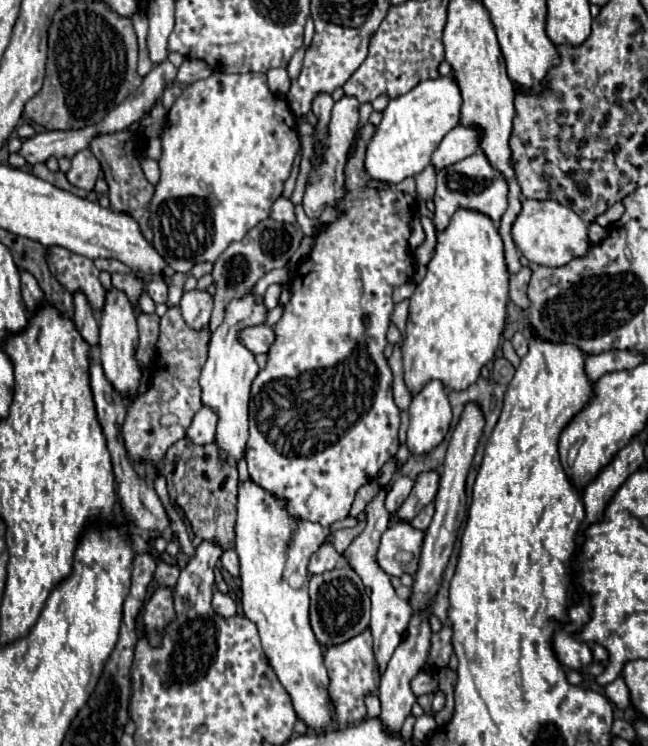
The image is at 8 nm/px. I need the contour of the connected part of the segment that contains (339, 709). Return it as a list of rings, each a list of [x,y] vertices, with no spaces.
[[[370,629],[362,631],[360,635],[340,643],[340,645],[326,645],[324,649],[324,665],[328,669],[330,685],[328,685],[328,699],[334,707],[334,719],[340,725],[352,725],[366,719],[366,705],[364,699],[372,691],[378,689],[380,675],[376,669],[376,657],[372,651],[372,635]]]

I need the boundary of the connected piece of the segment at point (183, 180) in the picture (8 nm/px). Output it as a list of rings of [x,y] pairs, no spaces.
[[[214,71],[210,77],[182,87],[182,95],[176,99],[176,103],[168,111],[168,123],[166,123],[164,133],[162,133],[162,157],[158,161],[160,163],[160,181],[156,185],[156,193],[154,193],[152,203],[150,203],[150,211],[152,211],[150,219],[152,219],[152,229],[154,229],[154,239],[152,241],[154,241],[156,251],[160,251],[160,255],[166,259],[168,267],[172,267],[174,271],[180,271],[180,273],[188,273],[200,261],[214,263],[220,257],[220,253],[226,251],[226,247],[230,243],[240,241],[252,227],[256,227],[260,221],[268,219],[270,207],[282,195],[284,181],[290,177],[294,159],[300,151],[300,139],[298,139],[296,131],[298,129],[296,129],[294,113],[290,111],[284,97],[278,97],[268,89],[266,73],[254,73],[254,71],[248,71],[248,73],[220,73],[220,71]]]

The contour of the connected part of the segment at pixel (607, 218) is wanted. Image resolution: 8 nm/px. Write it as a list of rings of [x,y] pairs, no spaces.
[[[614,203],[612,207],[608,207],[602,215],[598,215],[596,219],[594,219],[594,223],[598,223],[598,225],[602,225],[602,227],[608,227],[610,223],[614,223],[616,219],[620,219],[620,215],[624,213],[624,207],[622,207],[622,203]]]

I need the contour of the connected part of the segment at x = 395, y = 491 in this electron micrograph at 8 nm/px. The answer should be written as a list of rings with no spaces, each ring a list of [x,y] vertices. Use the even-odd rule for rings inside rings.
[[[402,475],[394,479],[392,489],[390,489],[388,495],[386,495],[386,509],[388,509],[390,513],[396,513],[396,511],[400,509],[400,505],[406,501],[408,493],[412,491],[412,483],[414,483],[414,479],[402,477]]]

